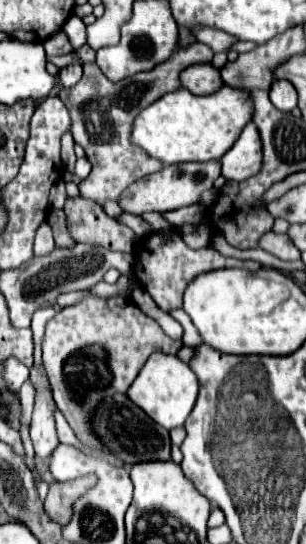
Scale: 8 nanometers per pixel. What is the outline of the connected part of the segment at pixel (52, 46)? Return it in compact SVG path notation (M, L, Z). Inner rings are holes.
M59 31L59 33L53 35L51 39L47 39L43 45L45 53L47 53L49 57L55 57L55 55L67 55L67 53L73 51L73 47L71 47L71 43L69 43L69 39L67 39L67 35L65 35L63 31Z

